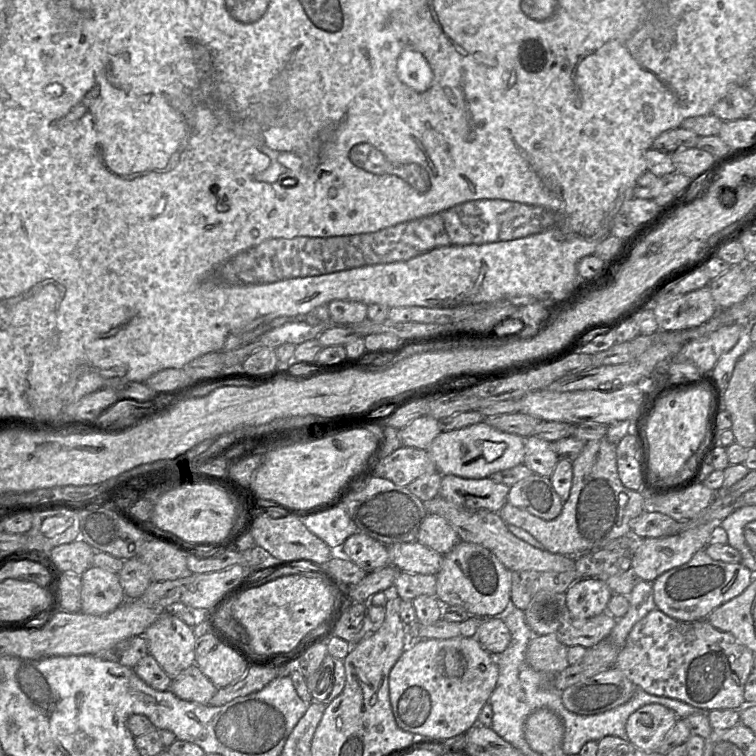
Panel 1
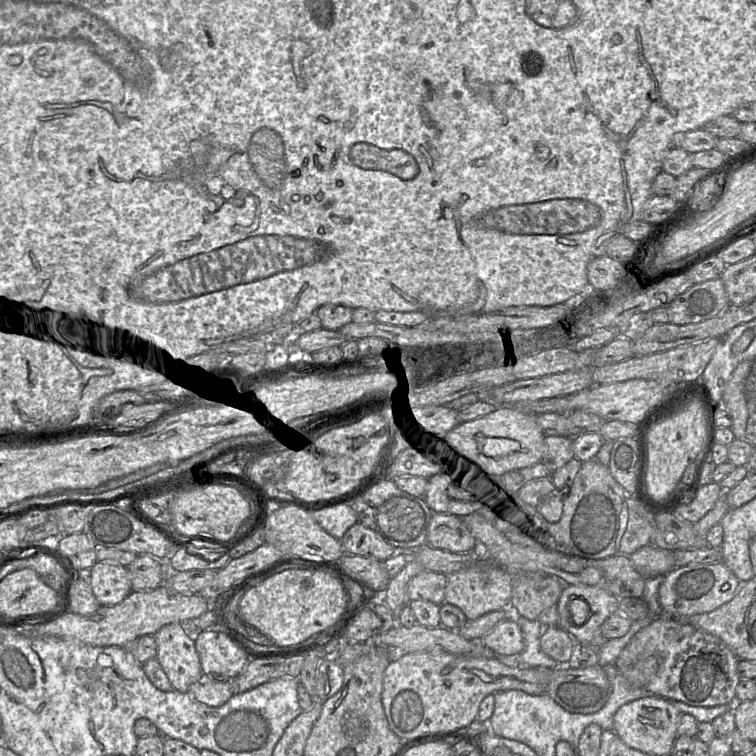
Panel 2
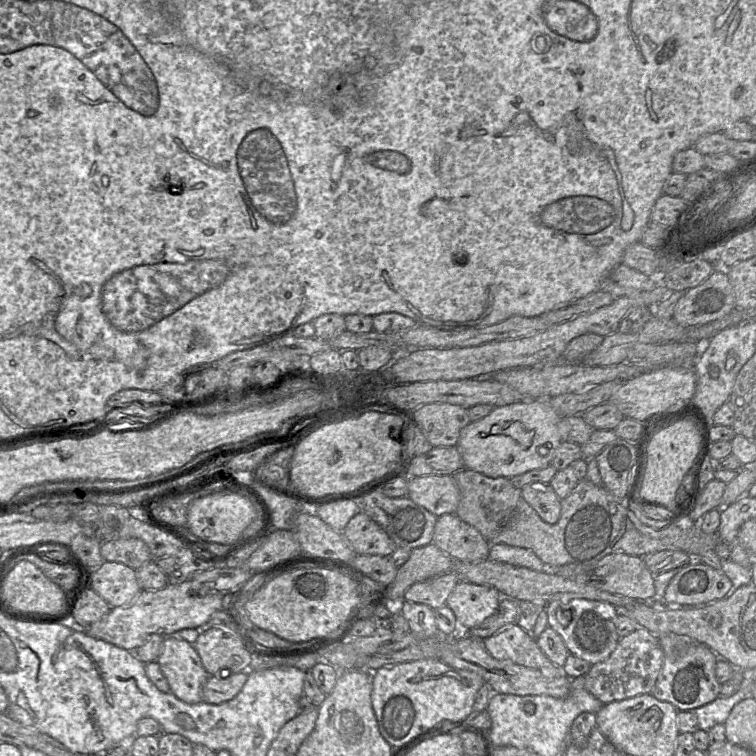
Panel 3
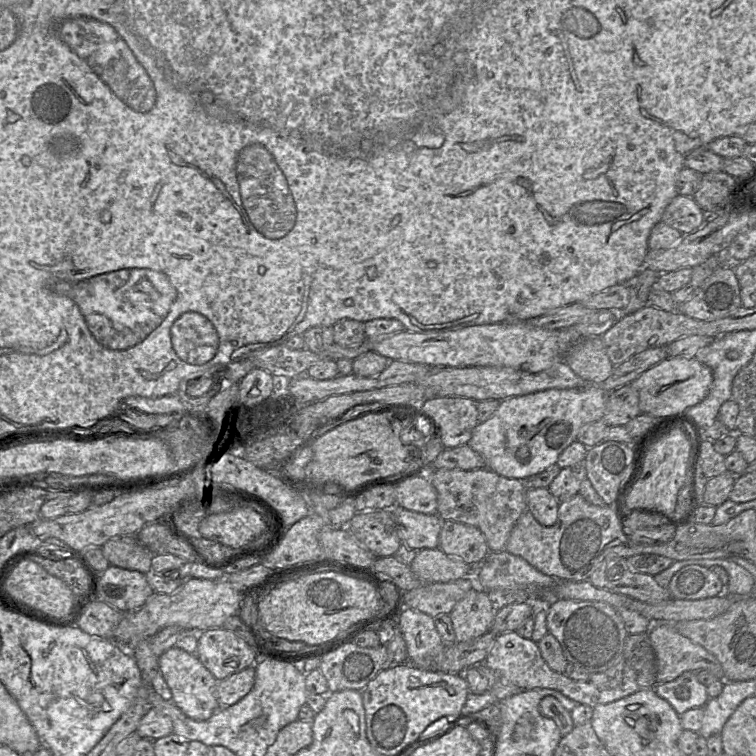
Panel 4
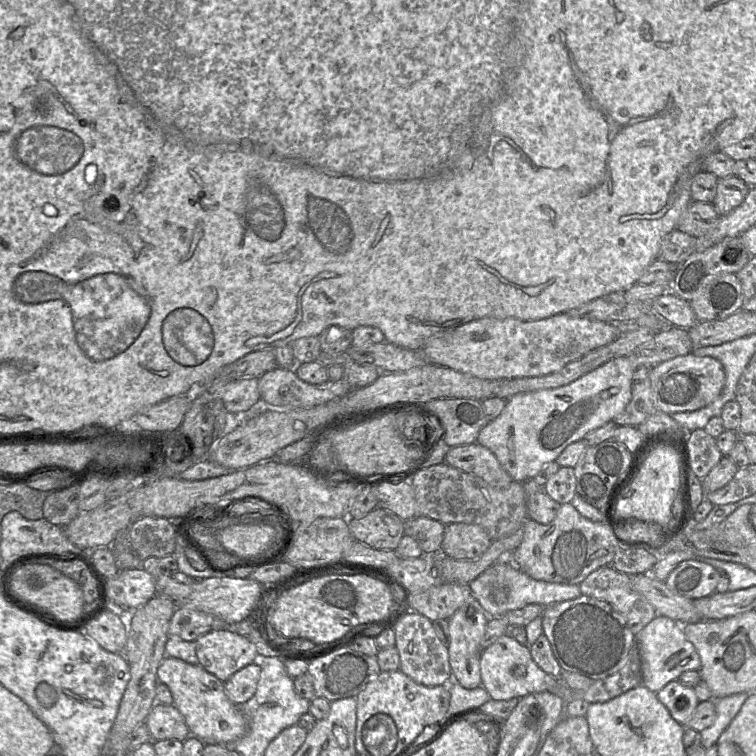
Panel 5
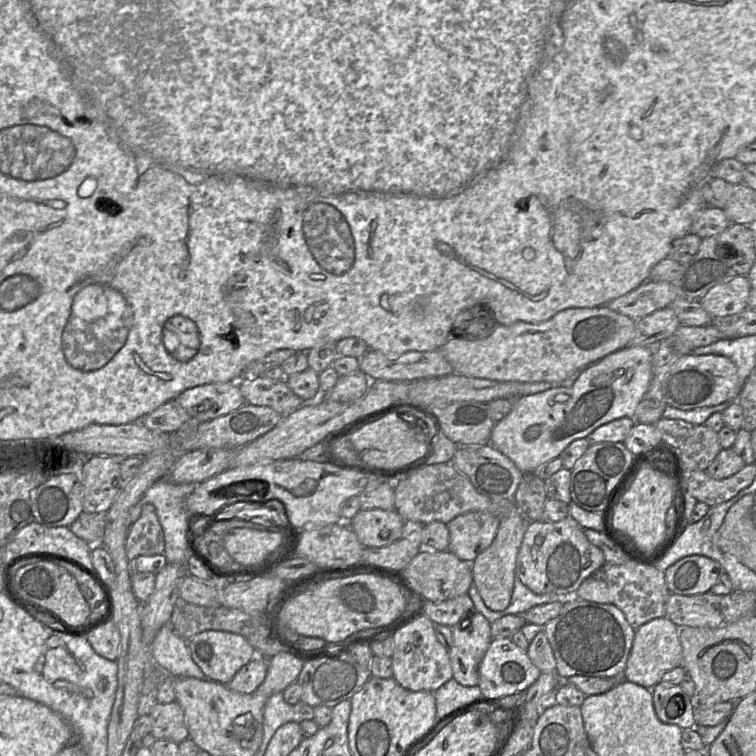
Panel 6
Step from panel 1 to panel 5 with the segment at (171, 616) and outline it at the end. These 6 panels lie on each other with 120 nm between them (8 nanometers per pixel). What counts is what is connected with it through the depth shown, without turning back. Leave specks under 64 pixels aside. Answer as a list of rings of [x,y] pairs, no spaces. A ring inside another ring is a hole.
[[[165,656],[158,667],[157,680],[170,689],[173,705],[184,717],[191,736],[201,739],[205,744],[227,745],[247,733],[247,720],[239,706],[227,697],[224,682],[201,666]]]

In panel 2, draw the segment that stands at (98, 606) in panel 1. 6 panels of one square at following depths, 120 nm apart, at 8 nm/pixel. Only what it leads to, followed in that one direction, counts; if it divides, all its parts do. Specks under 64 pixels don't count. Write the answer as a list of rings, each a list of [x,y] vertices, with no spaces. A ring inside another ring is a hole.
[[[96,562],[87,575],[101,606],[115,606],[132,592],[128,570],[119,564]]]

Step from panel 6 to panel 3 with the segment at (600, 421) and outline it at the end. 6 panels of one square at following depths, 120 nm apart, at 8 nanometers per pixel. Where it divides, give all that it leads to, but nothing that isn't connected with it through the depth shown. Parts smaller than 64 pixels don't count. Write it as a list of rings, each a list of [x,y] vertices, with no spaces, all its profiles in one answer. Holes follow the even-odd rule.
[[[526,399],[494,407],[484,418],[470,422],[457,442],[464,468],[491,478],[512,478],[551,465],[556,449],[563,442],[558,431],[561,417],[547,399]]]

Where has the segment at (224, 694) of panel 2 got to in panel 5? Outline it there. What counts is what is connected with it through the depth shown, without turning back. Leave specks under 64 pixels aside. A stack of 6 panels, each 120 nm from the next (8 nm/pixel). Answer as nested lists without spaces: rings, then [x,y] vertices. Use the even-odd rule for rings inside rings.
[[[251,663],[224,682],[227,697],[235,705],[247,702],[256,692],[261,675],[259,663]]]

